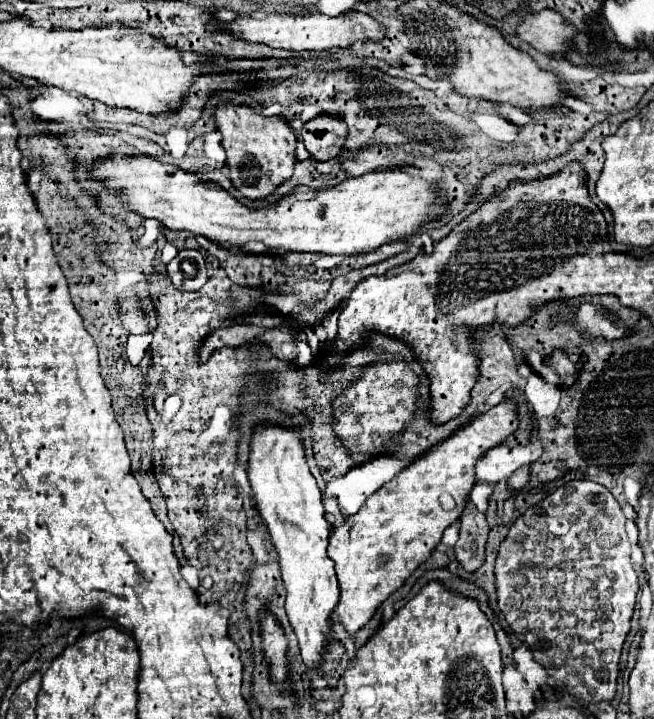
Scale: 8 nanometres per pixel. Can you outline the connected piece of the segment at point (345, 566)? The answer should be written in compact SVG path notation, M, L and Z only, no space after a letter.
M499 402L489 412L459 428L449 440L429 448L411 466L373 492L357 514L347 516L343 524L331 530L327 554L335 562L341 590L335 614L347 634L355 634L365 626L375 608L429 558L443 530L461 516L465 498L475 484L477 458L501 444L517 430L517 424L515 402Z

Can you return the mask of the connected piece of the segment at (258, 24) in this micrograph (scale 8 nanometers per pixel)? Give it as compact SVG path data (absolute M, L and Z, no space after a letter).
M313 12L313 14L269 14L261 20L239 16L231 24L231 32L237 38L243 38L247 42L263 42L271 48L289 48L295 52L301 50L335 50L351 46L355 40L377 40L383 38L381 24L363 12L345 12L335 18Z

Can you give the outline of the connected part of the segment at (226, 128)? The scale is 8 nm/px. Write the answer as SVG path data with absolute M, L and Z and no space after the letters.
M233 100L219 102L213 116L217 130L223 136L231 182L243 196L251 200L265 198L293 174L297 138L285 118L267 118L259 112L259 108L249 104L235 104Z

